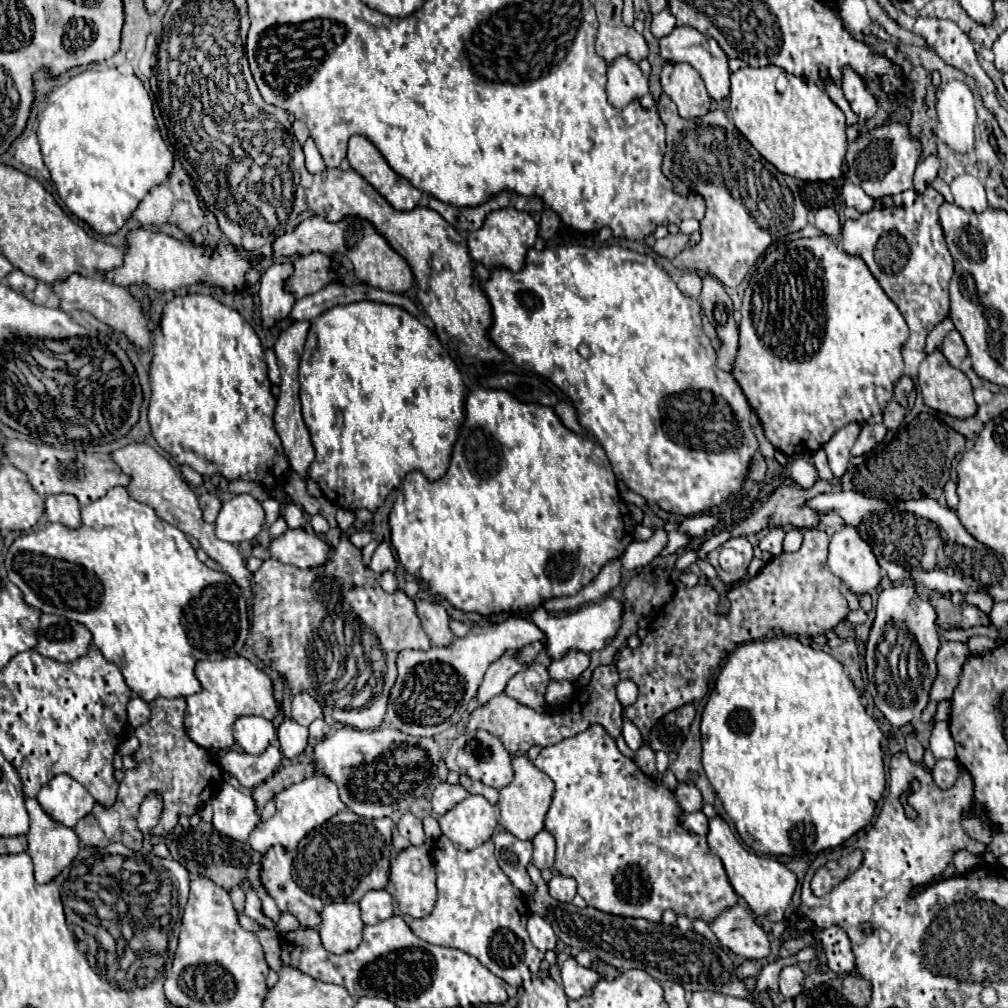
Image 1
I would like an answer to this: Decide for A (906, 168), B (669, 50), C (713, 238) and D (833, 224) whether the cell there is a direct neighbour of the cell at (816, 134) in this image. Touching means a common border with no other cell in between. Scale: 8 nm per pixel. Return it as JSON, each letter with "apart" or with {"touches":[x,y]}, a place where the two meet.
{"A":{"touches":[844,159]},"B":{"touches":[729,85]},"C":{"touches":[753,146]},"D":"apart"}

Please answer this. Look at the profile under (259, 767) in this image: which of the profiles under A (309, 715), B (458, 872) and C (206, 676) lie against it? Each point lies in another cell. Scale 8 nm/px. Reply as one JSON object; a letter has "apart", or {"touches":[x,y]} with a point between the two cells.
{"A":"apart","B":"apart","C":{"touches":[227,749]}}

